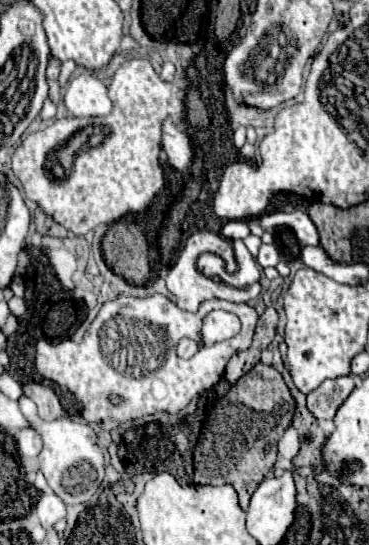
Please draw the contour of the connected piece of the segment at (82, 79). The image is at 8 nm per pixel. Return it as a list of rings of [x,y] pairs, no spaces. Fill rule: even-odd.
[[[81,73],[69,83],[65,91],[65,105],[75,117],[109,115],[113,109],[105,83],[91,73]]]

